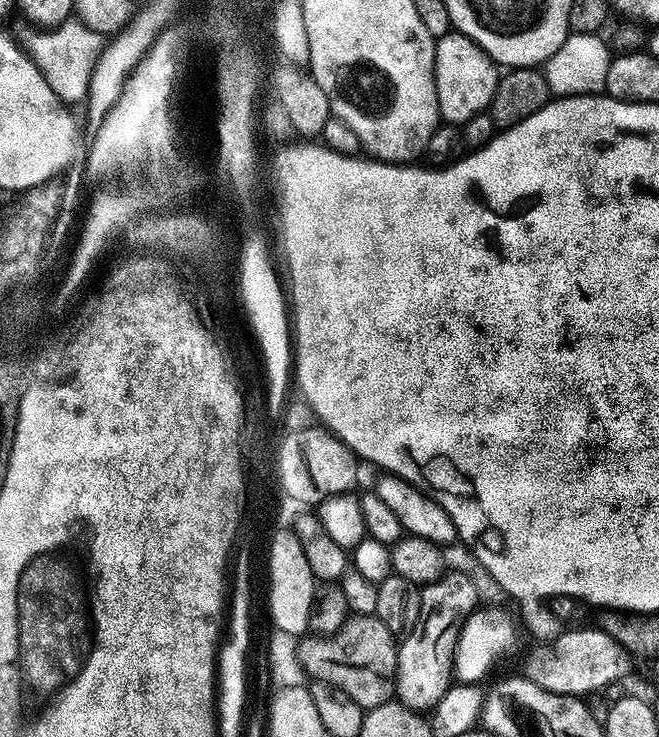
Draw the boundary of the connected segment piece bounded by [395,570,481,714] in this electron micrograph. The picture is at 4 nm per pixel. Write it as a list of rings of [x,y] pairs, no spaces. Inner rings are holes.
[[[445,571],[440,579],[420,588],[420,623],[399,641],[396,650],[396,691],[399,703],[421,714],[436,707],[452,680],[452,655],[460,627],[481,603],[476,584],[464,572]]]

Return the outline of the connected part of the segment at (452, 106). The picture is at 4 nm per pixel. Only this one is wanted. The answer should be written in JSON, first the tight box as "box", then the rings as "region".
{"box":[436,30,501,126],"region":[[[449,30],[436,40],[436,89],[440,115],[447,123],[462,126],[491,105],[501,73],[498,65],[461,32]]]}

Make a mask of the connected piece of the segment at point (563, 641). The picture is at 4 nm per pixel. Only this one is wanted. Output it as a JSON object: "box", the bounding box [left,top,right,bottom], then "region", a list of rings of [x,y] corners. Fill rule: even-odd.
{"box":[522,626,630,698],"region":[[[584,626],[568,628],[560,636],[558,634],[553,639],[552,648],[542,646],[536,649],[522,668],[527,679],[551,693],[582,698],[590,692],[603,691],[608,684],[625,677],[630,661],[618,642],[602,628],[580,627]]]}

